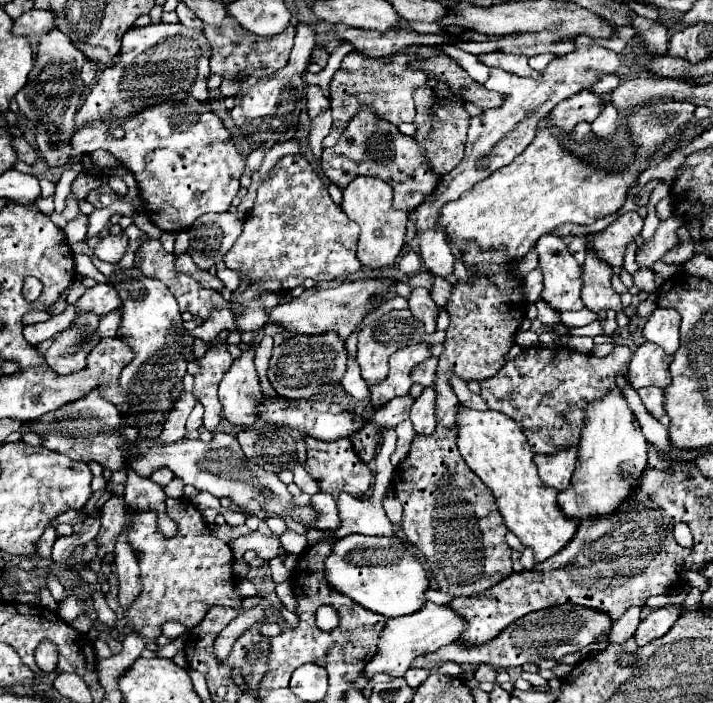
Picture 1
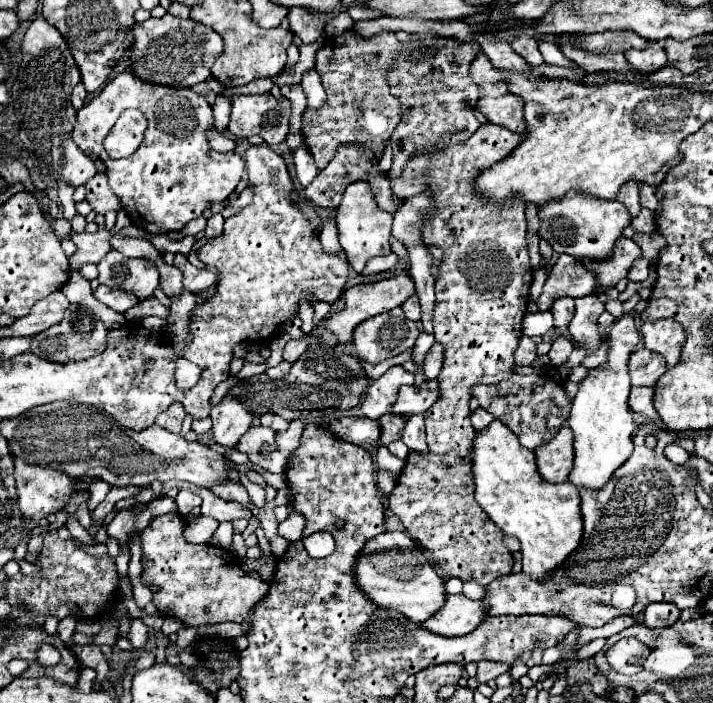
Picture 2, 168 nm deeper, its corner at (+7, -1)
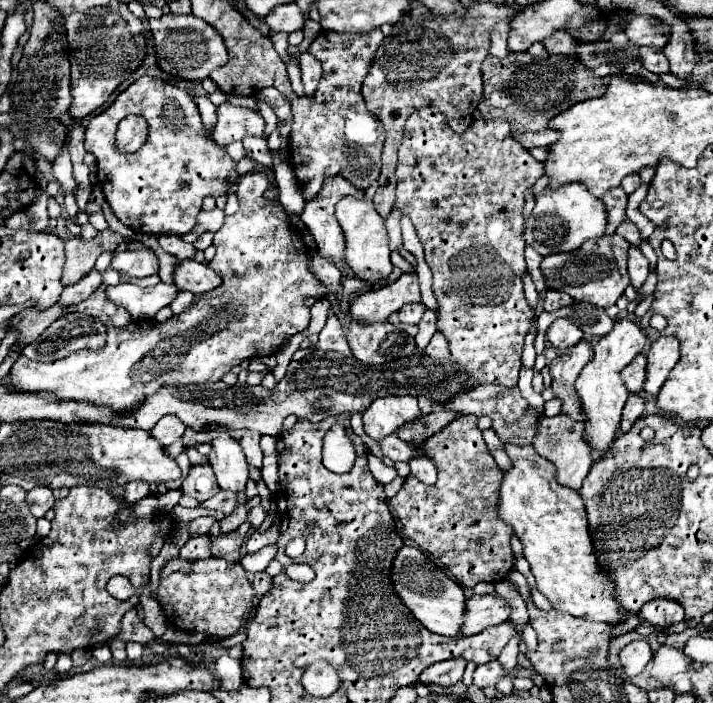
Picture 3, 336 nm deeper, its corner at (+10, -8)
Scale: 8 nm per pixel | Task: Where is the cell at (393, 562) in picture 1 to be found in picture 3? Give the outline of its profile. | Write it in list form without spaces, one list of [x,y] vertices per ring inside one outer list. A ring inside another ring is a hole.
[[[403,546],[395,558],[393,572],[391,572],[393,586],[405,606],[413,612],[413,616],[431,632],[443,636],[461,636],[463,626],[463,612],[465,612],[465,592],[463,588],[453,582],[433,560],[429,560],[419,548]]]

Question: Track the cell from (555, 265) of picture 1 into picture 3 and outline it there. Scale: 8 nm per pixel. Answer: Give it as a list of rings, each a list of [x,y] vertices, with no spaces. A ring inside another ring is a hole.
[[[557,318],[547,328],[547,340],[559,350],[567,350],[575,346],[581,338],[583,338],[583,332],[569,318]]]

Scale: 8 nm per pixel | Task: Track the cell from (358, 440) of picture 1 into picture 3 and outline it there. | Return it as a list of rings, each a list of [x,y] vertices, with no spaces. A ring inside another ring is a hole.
[[[437,408],[433,414],[421,416],[421,420],[417,420],[417,424],[405,424],[405,428],[401,428],[401,432],[397,432],[397,436],[401,440],[423,444],[427,438],[431,438],[433,434],[441,432],[449,422],[453,422],[459,416],[461,414],[455,412],[455,410]]]

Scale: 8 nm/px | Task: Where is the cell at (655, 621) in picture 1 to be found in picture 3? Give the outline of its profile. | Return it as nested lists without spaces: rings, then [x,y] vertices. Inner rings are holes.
[[[655,598],[641,608],[641,618],[653,626],[665,626],[665,624],[677,624],[685,620],[685,612],[677,600]]]

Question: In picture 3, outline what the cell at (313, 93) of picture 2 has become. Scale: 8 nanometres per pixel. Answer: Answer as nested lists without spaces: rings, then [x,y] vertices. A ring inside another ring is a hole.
[[[303,52],[299,58],[301,64],[301,72],[303,72],[303,86],[305,86],[305,94],[313,96],[319,80],[321,80],[321,60],[317,60],[315,56],[311,56],[309,52]]]

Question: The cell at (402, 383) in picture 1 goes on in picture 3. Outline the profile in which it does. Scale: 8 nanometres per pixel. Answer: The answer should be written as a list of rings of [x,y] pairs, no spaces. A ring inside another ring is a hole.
[[[387,396],[363,412],[365,434],[379,442],[385,436],[395,434],[403,424],[417,420],[419,416],[421,412],[413,396]]]

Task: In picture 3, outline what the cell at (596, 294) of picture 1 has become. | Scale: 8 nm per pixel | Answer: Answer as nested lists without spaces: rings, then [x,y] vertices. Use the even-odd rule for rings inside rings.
[[[581,340],[581,344],[575,344],[569,348],[567,356],[555,358],[551,362],[551,376],[553,376],[553,394],[563,402],[561,412],[567,414],[571,420],[585,420],[583,408],[581,408],[581,398],[575,390],[575,380],[583,366],[591,360],[593,348],[589,342]]]

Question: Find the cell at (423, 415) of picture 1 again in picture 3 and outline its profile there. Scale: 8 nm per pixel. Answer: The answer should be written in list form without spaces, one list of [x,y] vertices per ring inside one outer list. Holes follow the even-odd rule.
[[[417,456],[417,460],[411,460],[409,466],[411,466],[411,474],[415,478],[419,478],[423,484],[435,484],[437,482],[437,468],[433,466],[431,460]]]

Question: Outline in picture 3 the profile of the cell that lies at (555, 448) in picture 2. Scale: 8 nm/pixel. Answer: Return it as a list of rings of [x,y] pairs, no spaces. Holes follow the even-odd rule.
[[[527,368],[521,370],[521,376],[519,376],[519,388],[521,388],[521,394],[525,396],[525,400],[539,412],[539,430],[537,430],[537,436],[533,438],[533,446],[535,450],[551,460],[557,468],[557,480],[559,484],[563,486],[569,486],[569,488],[575,488],[579,490],[581,484],[583,484],[583,478],[587,476],[591,464],[593,464],[593,448],[587,444],[585,440],[585,424],[583,422],[573,422],[569,420],[569,416],[565,414],[557,414],[555,418],[547,418],[543,414],[543,396],[537,394],[533,388],[531,388],[531,380],[529,380],[529,372]]]

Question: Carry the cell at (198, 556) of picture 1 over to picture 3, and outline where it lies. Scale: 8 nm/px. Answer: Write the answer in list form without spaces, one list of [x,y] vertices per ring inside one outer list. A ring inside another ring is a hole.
[[[175,558],[161,572],[159,602],[169,618],[181,618],[181,630],[195,630],[219,638],[233,636],[243,628],[245,612],[253,608],[251,600],[251,580],[239,562],[233,564],[221,558],[187,562]]]

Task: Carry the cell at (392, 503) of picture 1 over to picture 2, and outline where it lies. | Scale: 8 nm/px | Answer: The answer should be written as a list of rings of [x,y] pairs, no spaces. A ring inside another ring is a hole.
[[[378,471],[378,489],[380,489],[380,493],[384,495],[384,497],[388,497],[390,493],[392,493],[392,489],[394,489],[394,477],[392,475],[388,475],[386,471]]]

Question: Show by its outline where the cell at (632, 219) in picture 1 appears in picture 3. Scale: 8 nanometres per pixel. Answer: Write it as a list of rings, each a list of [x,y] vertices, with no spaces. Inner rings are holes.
[[[571,182],[561,188],[545,188],[535,196],[535,208],[525,222],[525,242],[533,246],[541,256],[571,252],[579,248],[589,238],[599,238],[605,234],[607,212],[605,204],[595,198],[583,184]]]

